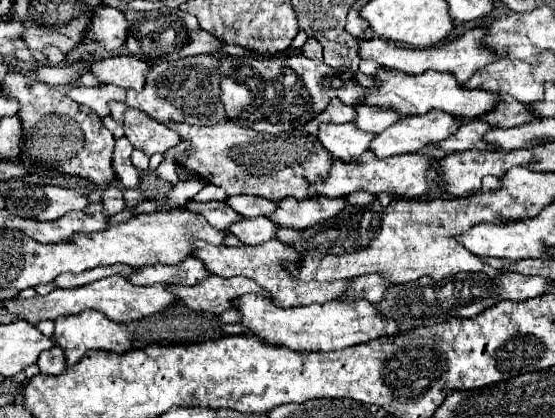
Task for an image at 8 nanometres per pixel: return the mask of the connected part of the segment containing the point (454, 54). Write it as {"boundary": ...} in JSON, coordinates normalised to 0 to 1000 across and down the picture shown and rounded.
{"boundary":[[[859,65],[859,69],[849,69],[849,74],[838,74],[831,89],[820,89],[820,93],[805,93],[791,108],[780,108],[780,112],[762,112],[762,117],[744,117],[744,112],[708,112],[708,108],[697,108],[694,93],[686,89],[676,89],[676,93],[654,93],[647,98],[647,132],[650,141],[676,141],[683,156],[694,156],[701,165],[715,165],[715,170],[726,170],[726,175],[737,175],[737,179],[751,179],[751,175],[762,175],[769,165],[780,165],[780,170],[795,170],[795,175],[813,175],[823,184],[823,194],[831,194],[831,203],[838,194],[845,194],[852,184],[852,175],[859,165],[870,165],[874,156],[895,146],[895,141],[906,141],[914,136],[914,127],[899,127],[892,122],[888,112],[881,112],[870,89],[877,84],[877,74],[870,65]]]}

